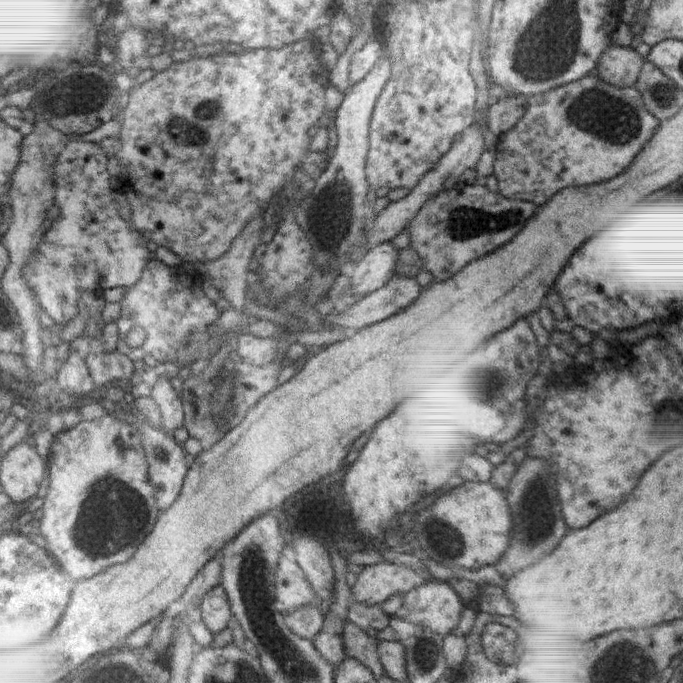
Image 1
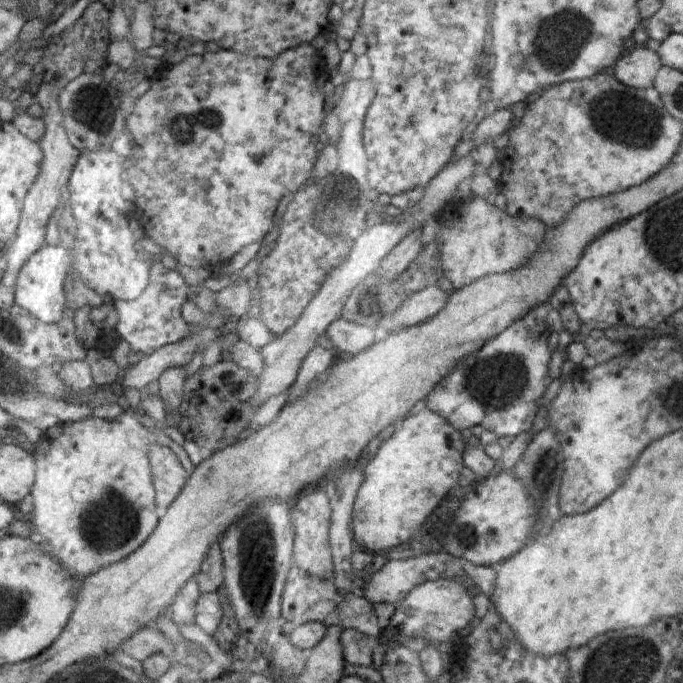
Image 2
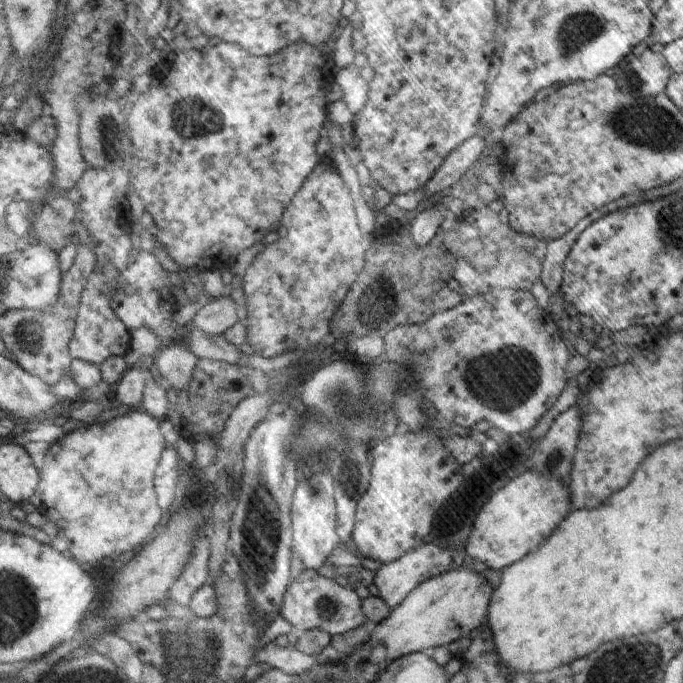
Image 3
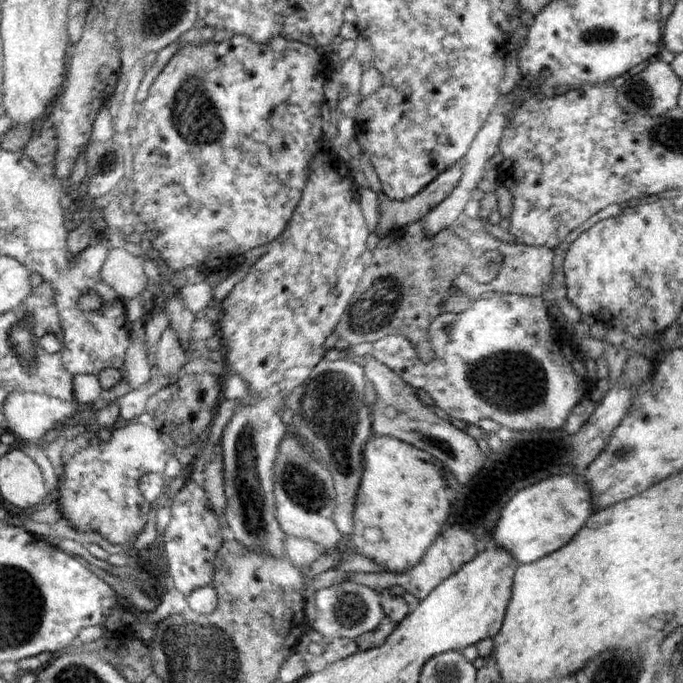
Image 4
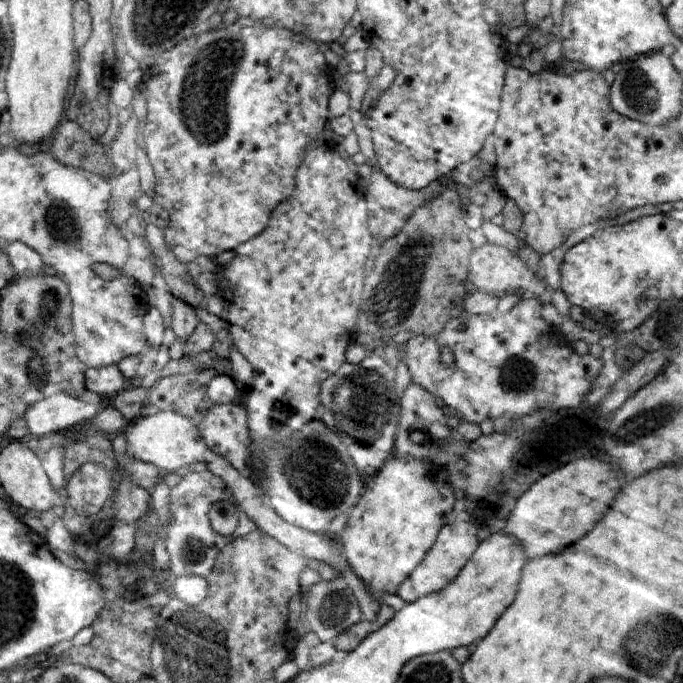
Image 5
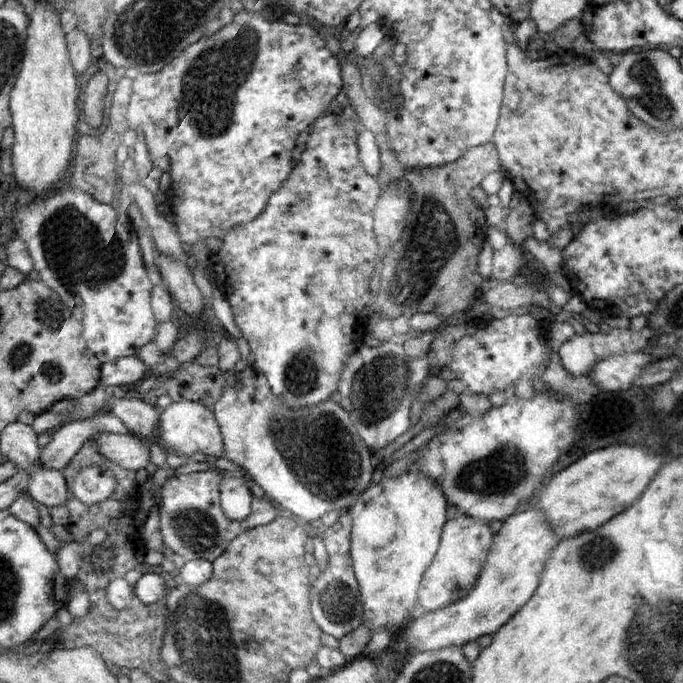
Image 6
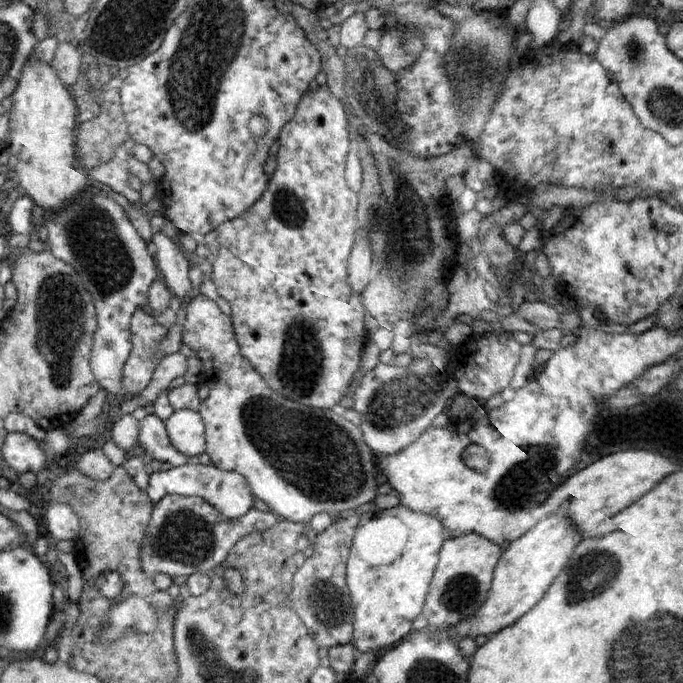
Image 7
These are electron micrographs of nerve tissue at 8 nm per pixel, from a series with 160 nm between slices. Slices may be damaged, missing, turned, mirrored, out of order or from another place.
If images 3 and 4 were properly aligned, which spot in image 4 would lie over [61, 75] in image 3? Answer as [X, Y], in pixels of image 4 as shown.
[56, 85]

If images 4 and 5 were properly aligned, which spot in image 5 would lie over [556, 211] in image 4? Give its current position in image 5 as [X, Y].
[553, 214]

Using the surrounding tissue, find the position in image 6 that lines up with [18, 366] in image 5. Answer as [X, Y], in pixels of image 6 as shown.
[16, 373]

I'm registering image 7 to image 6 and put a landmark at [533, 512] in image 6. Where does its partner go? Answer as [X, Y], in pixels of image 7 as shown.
[535, 529]

